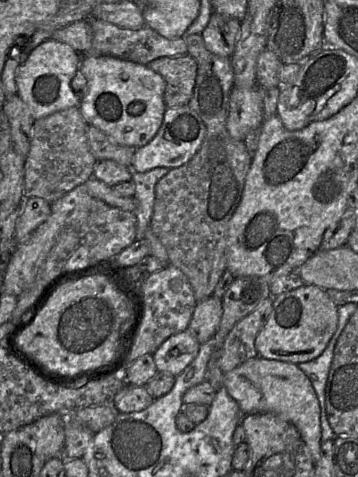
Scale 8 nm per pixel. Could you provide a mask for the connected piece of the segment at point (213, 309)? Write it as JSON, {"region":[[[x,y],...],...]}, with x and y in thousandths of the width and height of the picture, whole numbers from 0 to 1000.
{"region":[[[592,618],[553,631],[522,694],[561,723],[598,706],[615,683],[620,658],[620,627]]]}

